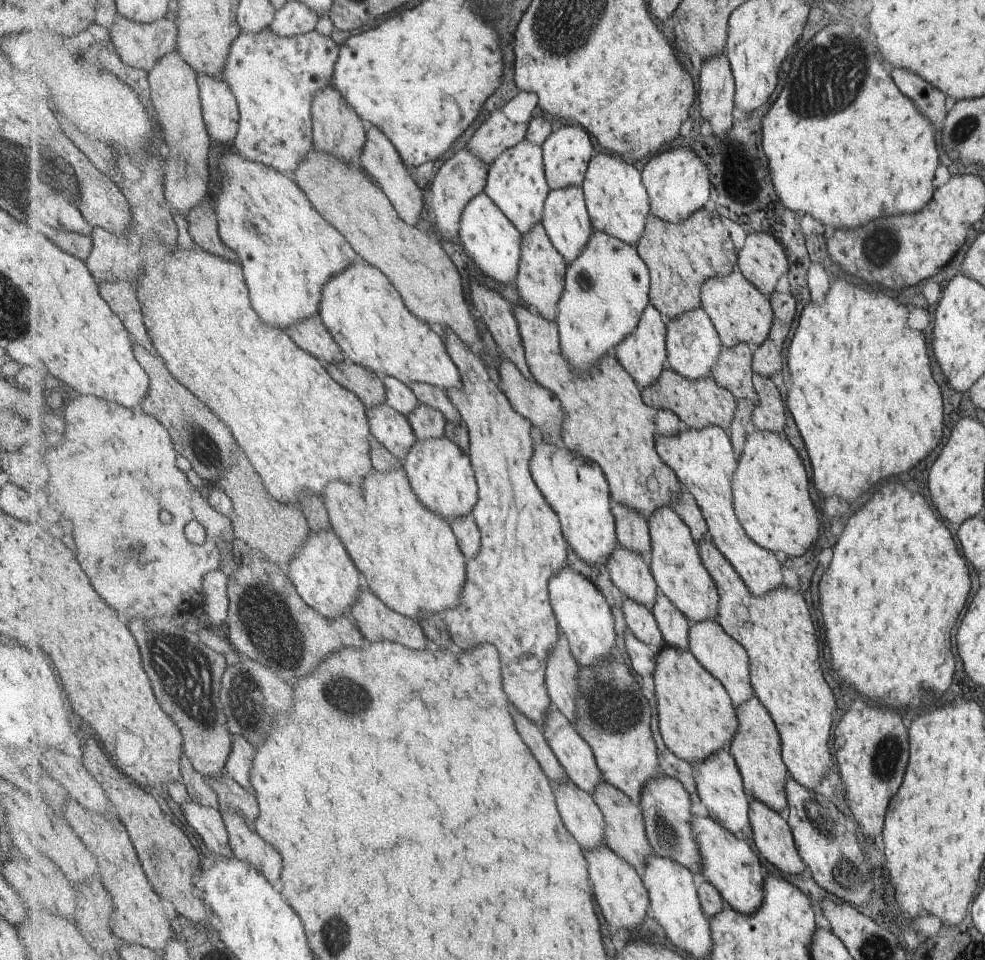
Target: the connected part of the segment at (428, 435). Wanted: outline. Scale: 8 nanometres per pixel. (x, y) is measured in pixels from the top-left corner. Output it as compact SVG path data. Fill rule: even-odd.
M420 402L418 407L407 417L419 441L446 436L448 420L441 409Z

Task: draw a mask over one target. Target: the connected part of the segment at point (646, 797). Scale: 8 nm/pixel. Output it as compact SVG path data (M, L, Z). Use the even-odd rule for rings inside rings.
M663 775L649 780L644 786L640 806L646 820L646 831L651 841L653 851L665 858L671 858L685 866L691 873L703 872L703 856L701 846L696 841L693 832L691 812L691 796L685 790L685 785L675 778Z

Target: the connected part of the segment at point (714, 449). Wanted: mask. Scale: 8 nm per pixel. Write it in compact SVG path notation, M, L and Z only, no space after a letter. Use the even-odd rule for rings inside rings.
M710 424L700 429L685 429L673 436L657 435L659 456L677 473L680 481L696 498L707 521L713 542L740 572L750 591L758 597L783 585L782 556L758 545L737 518L732 493L738 457L732 437L721 425Z

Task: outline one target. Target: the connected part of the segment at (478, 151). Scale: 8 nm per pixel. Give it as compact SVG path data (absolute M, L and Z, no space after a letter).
M491 108L489 118L474 132L467 148L487 165L501 154L521 144L528 136L528 125L513 123L500 108Z

